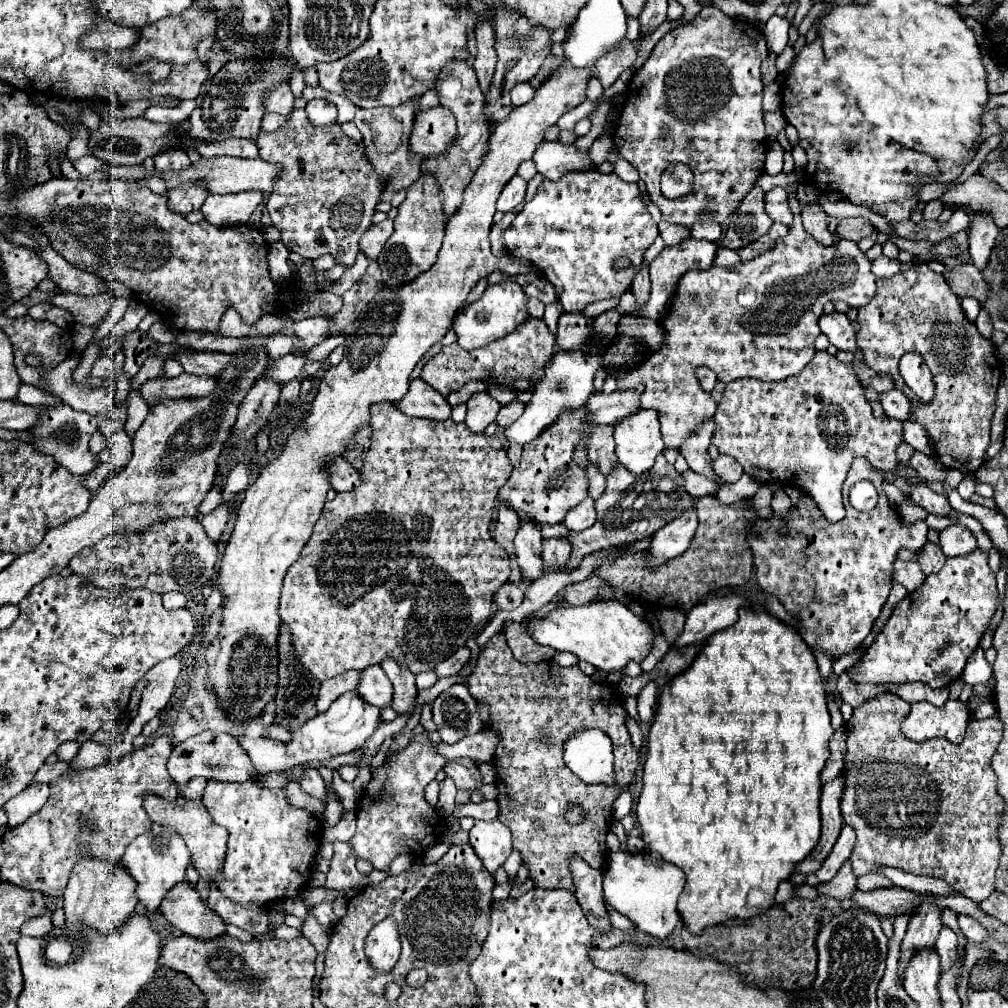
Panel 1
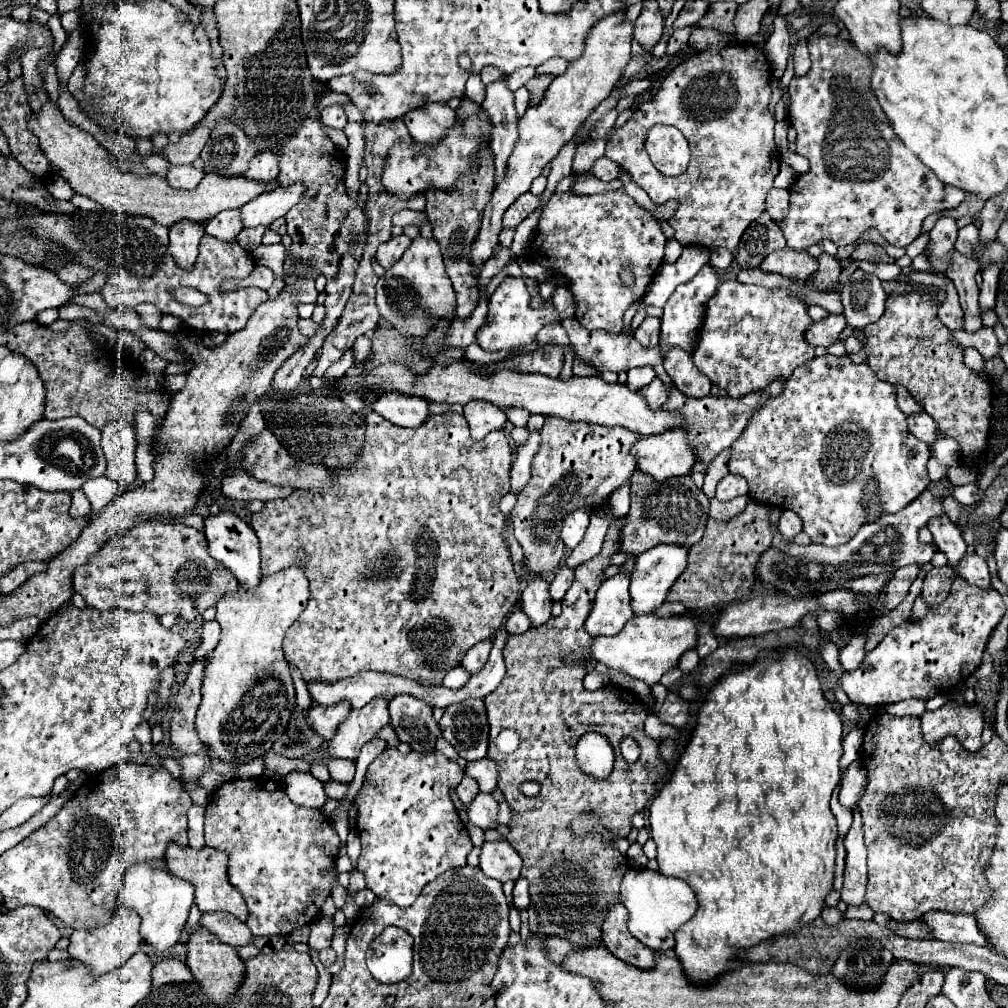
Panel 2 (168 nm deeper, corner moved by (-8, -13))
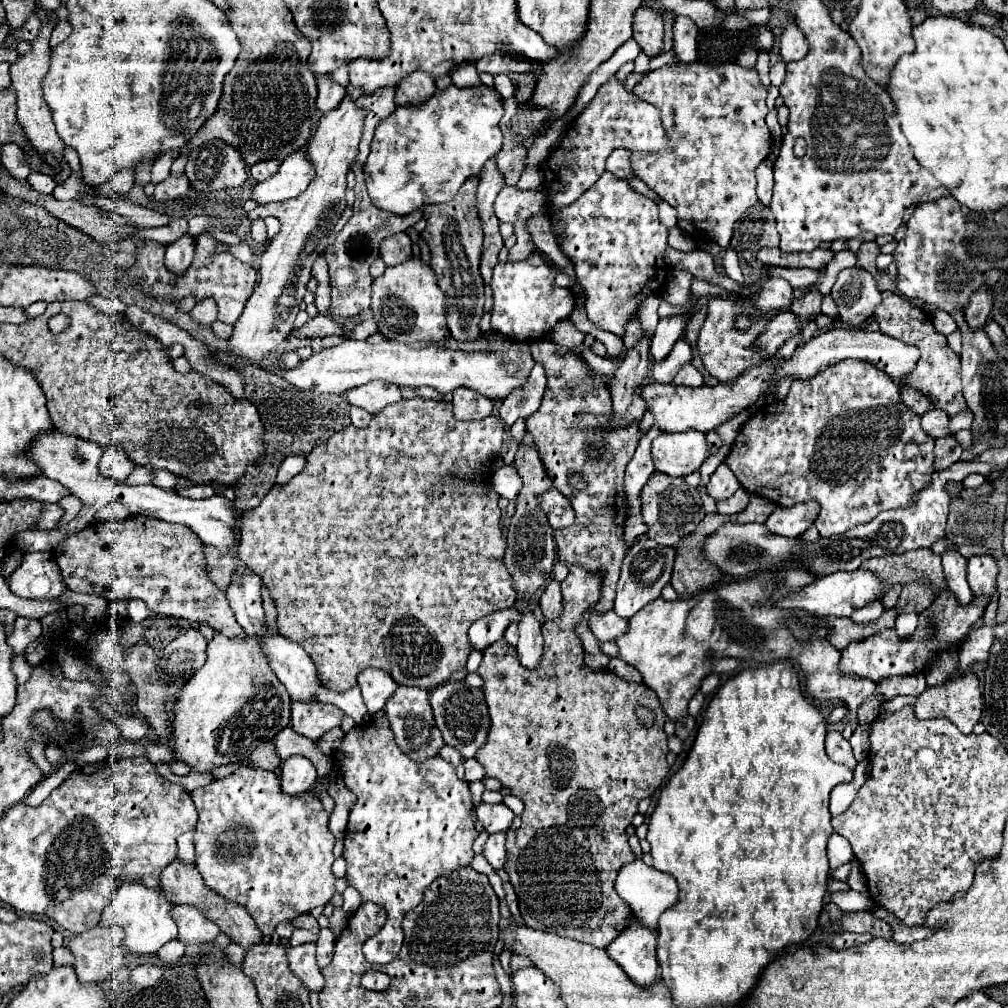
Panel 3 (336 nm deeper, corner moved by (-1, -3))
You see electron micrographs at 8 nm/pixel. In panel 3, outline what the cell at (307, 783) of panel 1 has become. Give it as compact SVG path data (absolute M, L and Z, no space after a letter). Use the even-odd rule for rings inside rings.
M291 756L289 760L285 760L281 770L281 788L287 794L303 794L317 780L315 766L305 756Z

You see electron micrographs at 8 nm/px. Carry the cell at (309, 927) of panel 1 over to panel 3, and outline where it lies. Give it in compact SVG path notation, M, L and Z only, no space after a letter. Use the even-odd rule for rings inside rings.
M323 928L319 932L315 946L317 946L317 966L323 970L331 962L335 952L335 934L329 928Z

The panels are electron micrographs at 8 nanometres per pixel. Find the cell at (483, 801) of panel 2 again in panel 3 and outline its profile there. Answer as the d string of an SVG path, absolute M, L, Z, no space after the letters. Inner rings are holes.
M483 802L477 806L477 818L489 834L495 834L495 832L507 832L513 824L515 814L505 804L485 804Z

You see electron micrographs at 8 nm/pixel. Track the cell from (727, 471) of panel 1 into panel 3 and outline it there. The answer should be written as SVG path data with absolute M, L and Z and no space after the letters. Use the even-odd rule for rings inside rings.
M721 464L707 484L707 494L713 500L725 500L725 498L731 498L739 486L741 484L735 478L735 474L731 472L731 468L727 464Z

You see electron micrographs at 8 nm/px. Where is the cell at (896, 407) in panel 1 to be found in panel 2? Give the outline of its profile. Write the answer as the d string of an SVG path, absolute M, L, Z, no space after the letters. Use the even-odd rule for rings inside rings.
M926 412L910 414L910 416L906 418L906 422L908 422L908 430L910 430L916 438L920 438L922 442L932 444L932 442L938 438L938 434L936 434L936 424L934 424L934 420L932 420Z

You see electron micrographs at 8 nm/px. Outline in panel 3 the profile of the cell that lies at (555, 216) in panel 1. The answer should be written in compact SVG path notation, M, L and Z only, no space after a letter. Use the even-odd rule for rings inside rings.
M603 172L601 178L575 200L573 206L563 210L563 218L551 218L553 232L557 228L565 228L565 238L561 242L561 250L571 258L575 266L575 274L579 278L579 286L587 292L587 314L593 324L601 330L613 332L617 336L625 336L627 324L637 316L639 304L653 292L663 290L669 278L669 264L665 262L667 236L669 230L657 218L657 204L647 196L635 192L627 180L617 180L611 172Z

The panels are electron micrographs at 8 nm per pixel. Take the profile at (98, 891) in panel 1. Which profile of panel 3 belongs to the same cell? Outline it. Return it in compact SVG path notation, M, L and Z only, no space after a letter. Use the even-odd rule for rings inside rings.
M93 928L75 936L69 950L75 956L75 974L79 982L105 984L125 964L125 948L121 948L121 932L117 928Z

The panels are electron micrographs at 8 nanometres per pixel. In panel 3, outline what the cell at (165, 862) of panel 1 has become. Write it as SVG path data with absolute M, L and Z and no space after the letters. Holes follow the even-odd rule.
M123 884L115 892L113 902L105 908L101 926L121 928L125 932L123 946L129 954L141 954L141 956L155 954L163 944L177 938L177 926L173 924L173 918L169 916L171 908L173 908L173 904L169 904L165 900L165 894L159 888L151 890L151 888L145 888L139 884Z

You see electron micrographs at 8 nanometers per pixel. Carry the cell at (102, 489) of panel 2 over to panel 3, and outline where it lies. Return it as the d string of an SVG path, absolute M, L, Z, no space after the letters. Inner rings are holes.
M65 496L65 498L61 498L59 502L57 502L59 506L63 506L63 510L65 510L65 514L63 514L63 518L57 522L57 526L55 528L63 528L63 526L67 526L69 522L71 522L71 518L75 518L75 514L79 512L79 500L73 500L71 496Z

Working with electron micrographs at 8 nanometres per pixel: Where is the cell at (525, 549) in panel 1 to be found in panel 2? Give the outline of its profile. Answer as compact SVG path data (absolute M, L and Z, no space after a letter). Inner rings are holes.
M536 576L528 582L528 586L522 592L522 608L532 620L532 626L538 628L548 622L550 608L552 608L552 598L548 592L548 580L542 576Z

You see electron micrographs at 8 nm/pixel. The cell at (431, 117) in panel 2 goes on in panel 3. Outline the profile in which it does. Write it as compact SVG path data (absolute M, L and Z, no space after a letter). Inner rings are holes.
M413 72L411 76L407 76L405 80L399 82L397 86L397 96L395 102L399 106L407 106L407 104L421 104L425 102L425 98L435 94L435 80L429 72Z

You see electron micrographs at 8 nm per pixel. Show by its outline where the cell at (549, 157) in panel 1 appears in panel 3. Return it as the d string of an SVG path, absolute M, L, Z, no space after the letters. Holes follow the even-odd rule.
M623 148L613 150L611 156L607 158L607 170L609 170L613 176L617 176L617 178L625 178L625 180L633 178L635 174L633 174L629 156L631 156L629 150L623 150Z

